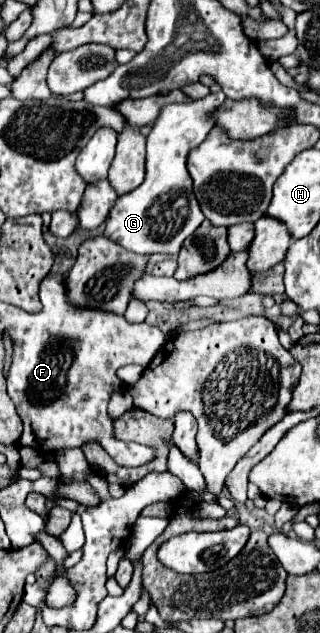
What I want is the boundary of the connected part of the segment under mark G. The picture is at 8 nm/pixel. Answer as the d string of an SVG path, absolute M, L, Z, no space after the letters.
M224 92L208 94L182 104L166 104L146 144L146 180L132 192L120 196L106 220L104 236L138 254L168 252L178 256L182 242L202 224L204 214L192 194L192 178L186 170L188 152L204 142L214 128L214 112L226 100Z

